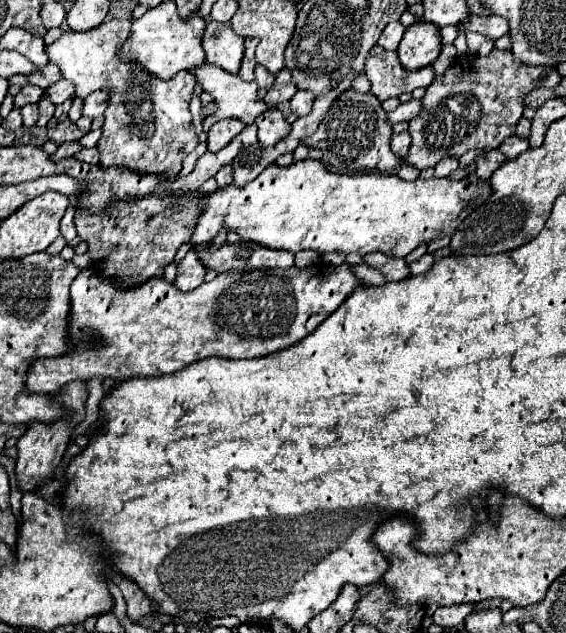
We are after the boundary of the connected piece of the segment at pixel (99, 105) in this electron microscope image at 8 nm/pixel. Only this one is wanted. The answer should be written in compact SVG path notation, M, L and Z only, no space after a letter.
M95 91L95 93L91 93L83 99L81 115L89 117L89 119L95 119L95 117L103 115L105 107L107 107L107 91Z

